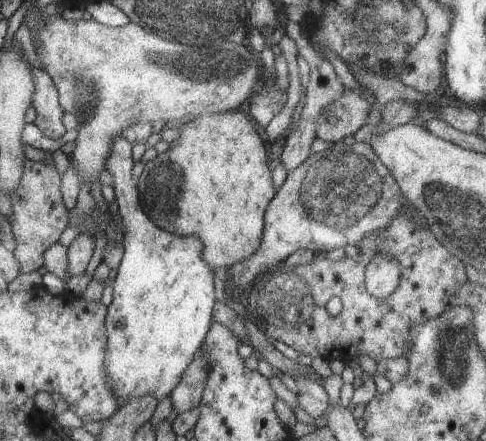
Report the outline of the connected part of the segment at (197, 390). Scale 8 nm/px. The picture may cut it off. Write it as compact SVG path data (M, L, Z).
M198 353L192 363L186 367L181 382L174 388L171 398L171 405L176 414L182 414L190 409L199 407L201 396L207 379L207 362Z

